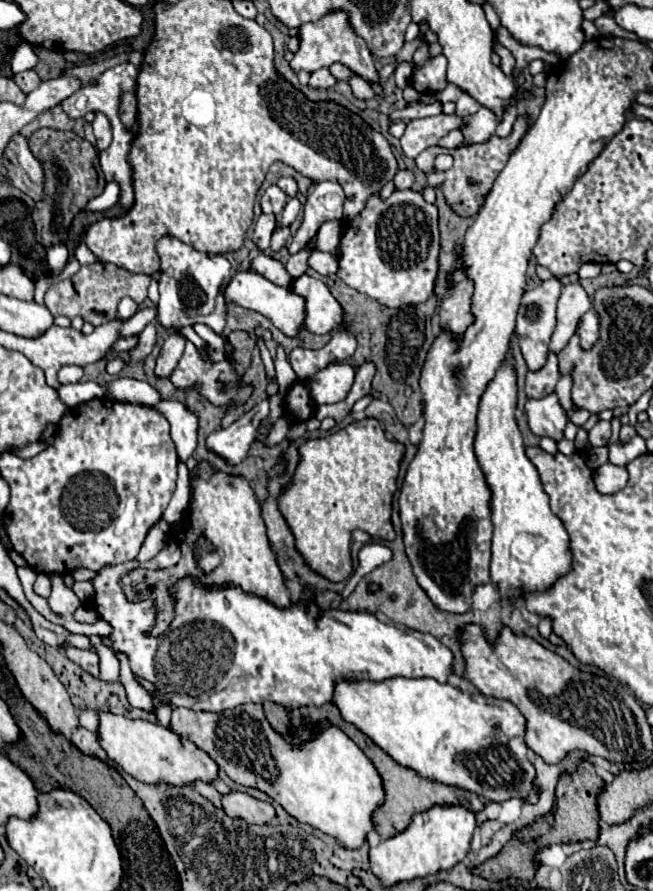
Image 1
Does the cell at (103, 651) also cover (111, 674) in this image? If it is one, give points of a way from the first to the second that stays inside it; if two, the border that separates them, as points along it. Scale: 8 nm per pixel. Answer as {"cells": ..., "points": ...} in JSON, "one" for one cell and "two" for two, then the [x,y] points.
{"cells":"one","points":[[108,663]]}

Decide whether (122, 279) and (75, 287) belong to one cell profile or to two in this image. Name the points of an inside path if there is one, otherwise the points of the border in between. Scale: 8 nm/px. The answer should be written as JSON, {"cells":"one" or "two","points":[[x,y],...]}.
{"cells":"one","points":[[117,285]]}

